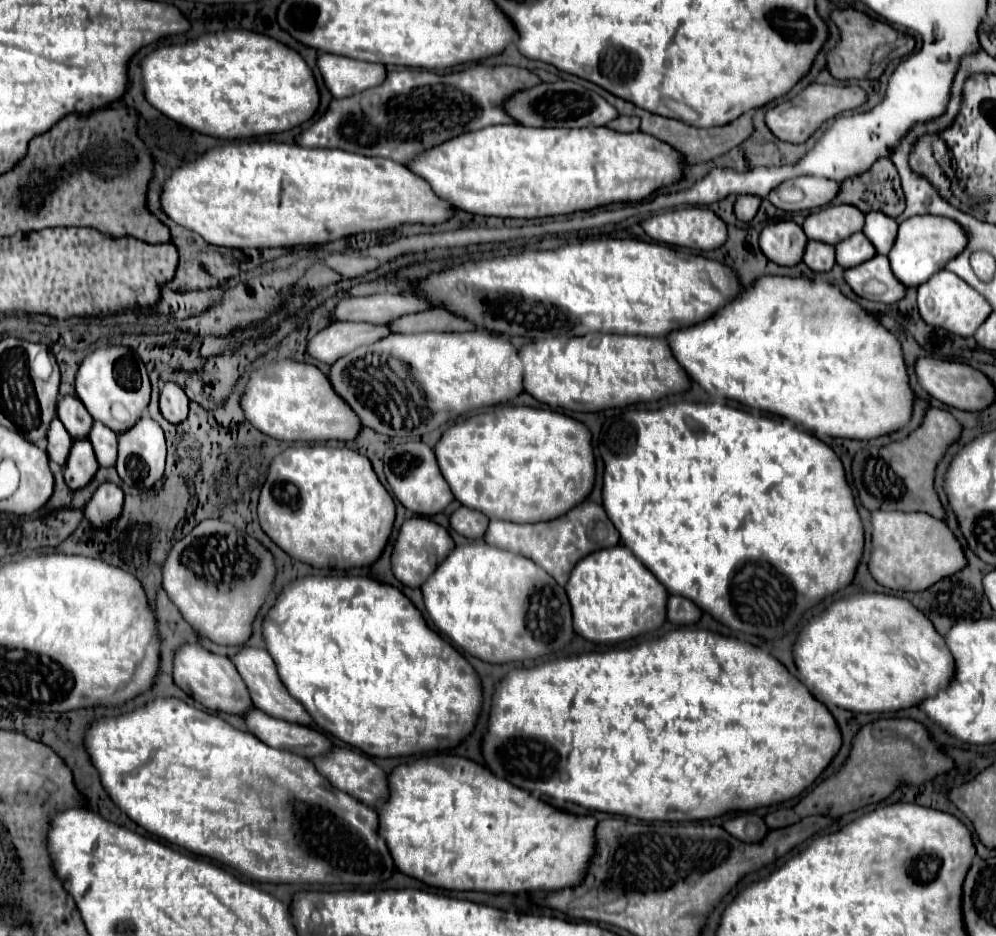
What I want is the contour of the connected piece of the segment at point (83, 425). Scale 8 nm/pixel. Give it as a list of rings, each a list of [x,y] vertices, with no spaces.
[[[67,395],[57,403],[57,417],[73,439],[87,437],[89,425],[93,425],[93,417],[85,409],[85,405],[73,395]]]

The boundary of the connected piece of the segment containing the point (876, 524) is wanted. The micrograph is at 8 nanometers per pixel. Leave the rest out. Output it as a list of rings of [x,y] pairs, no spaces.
[[[873,511],[871,513],[871,557],[869,573],[873,579],[895,591],[927,589],[941,577],[949,577],[961,565],[965,565],[963,549],[953,533],[941,519],[927,513],[903,513],[903,511]]]

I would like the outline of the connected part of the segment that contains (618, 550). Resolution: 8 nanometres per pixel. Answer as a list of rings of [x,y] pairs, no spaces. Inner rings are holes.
[[[623,545],[609,547],[595,551],[587,557],[583,557],[571,571],[569,581],[565,585],[569,603],[571,603],[571,613],[573,613],[573,629],[581,637],[593,641],[593,643],[617,643],[625,639],[633,639],[637,635],[643,635],[643,631],[653,631],[665,621],[665,605],[667,605],[667,589],[625,549]]]

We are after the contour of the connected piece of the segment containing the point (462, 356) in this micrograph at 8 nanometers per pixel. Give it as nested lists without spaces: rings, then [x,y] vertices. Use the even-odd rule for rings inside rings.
[[[465,331],[465,333],[413,333],[413,335],[387,335],[375,343],[361,345],[349,355],[337,359],[329,373],[329,383],[335,393],[353,409],[353,413],[361,419],[363,427],[369,427],[381,435],[389,437],[419,437],[429,433],[441,423],[463,415],[467,411],[497,405],[517,397],[523,391],[521,385],[521,363],[515,347],[499,335],[491,335],[485,331]],[[393,359],[403,363],[403,371],[399,365],[393,365]]]

